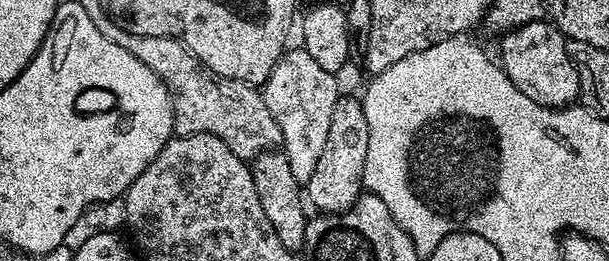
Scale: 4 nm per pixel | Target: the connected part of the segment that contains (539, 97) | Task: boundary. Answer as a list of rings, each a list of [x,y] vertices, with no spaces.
[[[541,20],[516,26],[501,38],[504,39],[500,42],[498,61],[522,96],[530,96],[530,100],[553,108],[571,106],[579,99],[578,68],[570,60],[564,35],[551,21]]]

